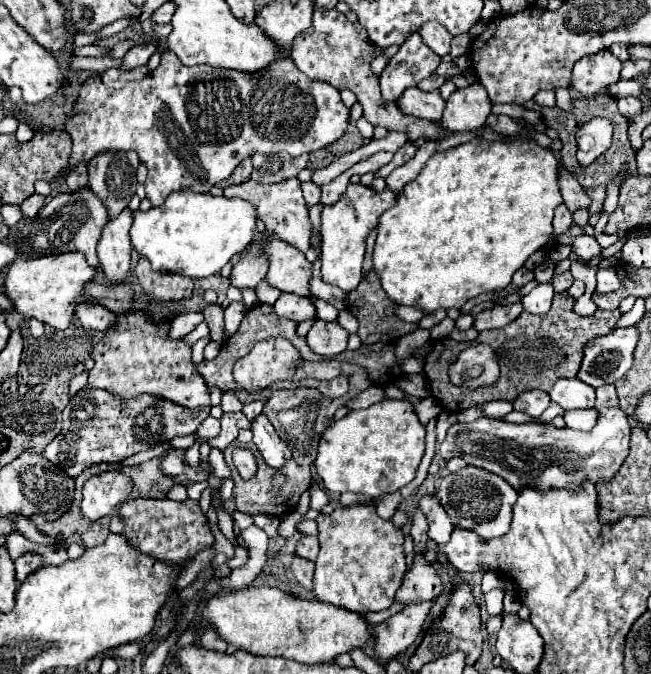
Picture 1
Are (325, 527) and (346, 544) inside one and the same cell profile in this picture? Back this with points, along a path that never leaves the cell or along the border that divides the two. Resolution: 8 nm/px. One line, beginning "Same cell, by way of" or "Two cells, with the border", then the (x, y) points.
Same cell, by way of (336, 533)

